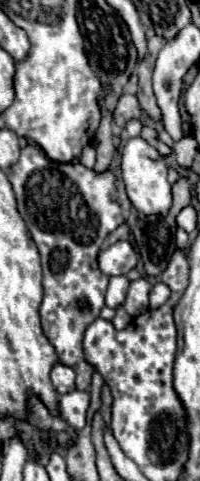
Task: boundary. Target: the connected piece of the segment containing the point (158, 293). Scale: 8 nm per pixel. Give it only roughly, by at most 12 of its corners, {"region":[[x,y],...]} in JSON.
{"region":[[157,282],[149,292],[149,308],[159,308],[169,298],[169,288]]}

